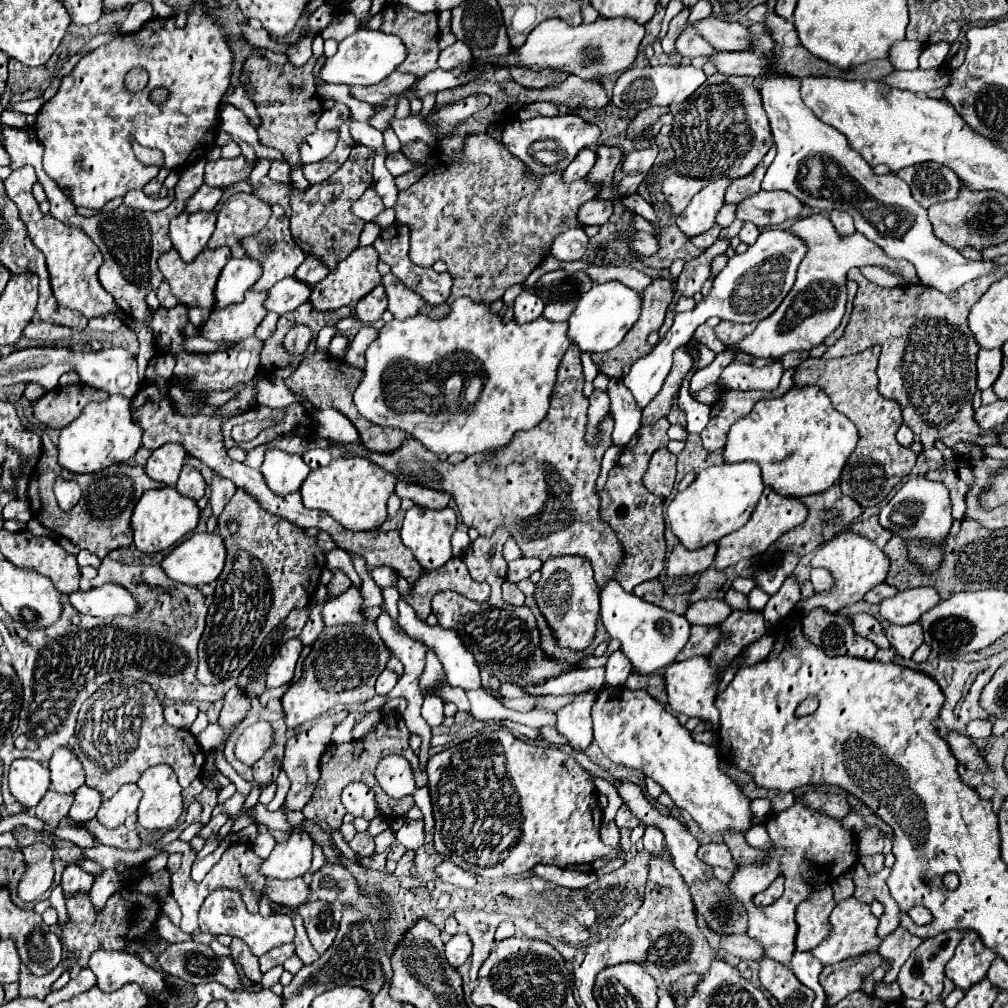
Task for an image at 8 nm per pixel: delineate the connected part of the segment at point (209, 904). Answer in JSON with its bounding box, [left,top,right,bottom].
[199,889,295,957]

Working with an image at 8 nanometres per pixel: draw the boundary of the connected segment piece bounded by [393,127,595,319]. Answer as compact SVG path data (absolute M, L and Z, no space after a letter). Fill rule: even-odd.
M491 127L489 131L485 133L471 133L467 135L465 139L465 145L463 145L463 159L459 163L447 163L447 165L433 165L427 169L427 173L417 181L413 183L409 189L405 191L399 191L399 197L397 197L397 203L395 203L395 219L401 223L401 225L407 225L409 227L409 233L411 233L411 249L409 249L409 259L419 265L419 267L431 267L435 261L445 261L447 263L447 273L451 275L453 279L453 287L451 287L451 295L449 299L435 307L431 313L429 313L429 319L443 319L449 315L449 305L457 299L457 297L471 297L471 301L485 301L485 303L493 303L497 299L503 297L505 289L509 289L511 285L515 283L523 283L529 273L543 261L543 257L547 257L547 251L549 251L549 245L551 241L559 235L559 233L565 233L567 229L571 227L577 227L575 221L577 221L577 209L579 205L583 205L585 201L591 201L595 197L595 185L587 183L585 179L579 179L579 181L573 181L571 185L563 185L563 179L559 177L559 173L553 173L553 175L547 175L547 177L539 177L539 181L531 181L531 177L523 177L523 165L519 165L519 161L515 161L515 157L511 157L507 153L507 149L499 147L499 131L497 127Z

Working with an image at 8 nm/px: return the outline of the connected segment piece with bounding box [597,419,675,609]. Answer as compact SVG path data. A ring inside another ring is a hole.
M659 419L653 425L643 425L639 429L639 433L623 447L619 461L615 463L615 467L607 475L605 487L597 493L599 495L599 513L615 529L621 545L625 549L625 559L623 559L623 565L617 573L619 585L627 593L633 591L637 597L645 599L647 603L653 603L653 605L659 605L665 609L671 609L671 603L675 599L667 597L667 593L661 589L661 583L657 579L649 581L653 577L659 577L661 567L665 567L663 503L659 501L659 497L655 497L653 493L649 493L643 487L641 477L647 471L651 453L655 453L655 449L665 447L669 443L669 437L667 437L669 427L671 427L671 423L667 419ZM643 581L647 581L647 583L643 583ZM639 583L643 583L643 585L639 585Z

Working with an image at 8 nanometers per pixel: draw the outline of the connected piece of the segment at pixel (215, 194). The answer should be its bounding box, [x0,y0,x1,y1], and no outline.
[187,185,223,213]

